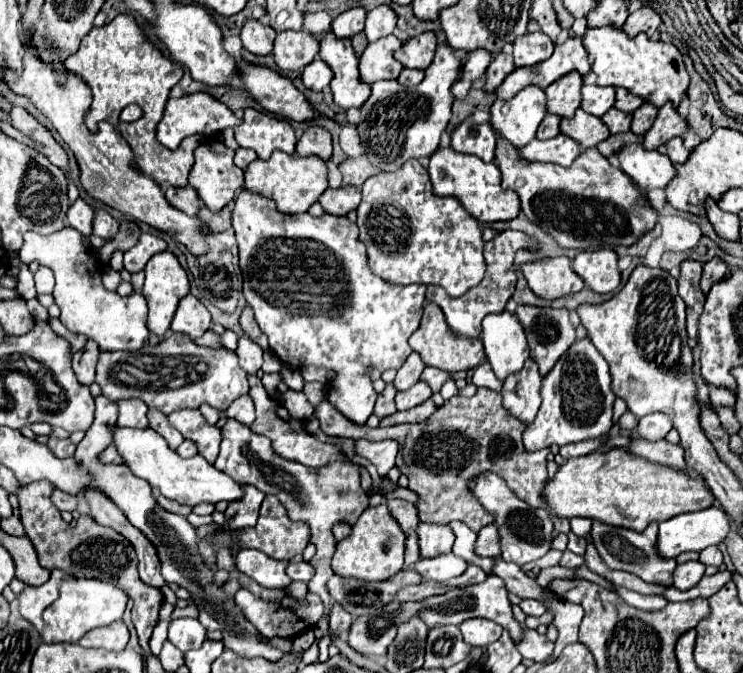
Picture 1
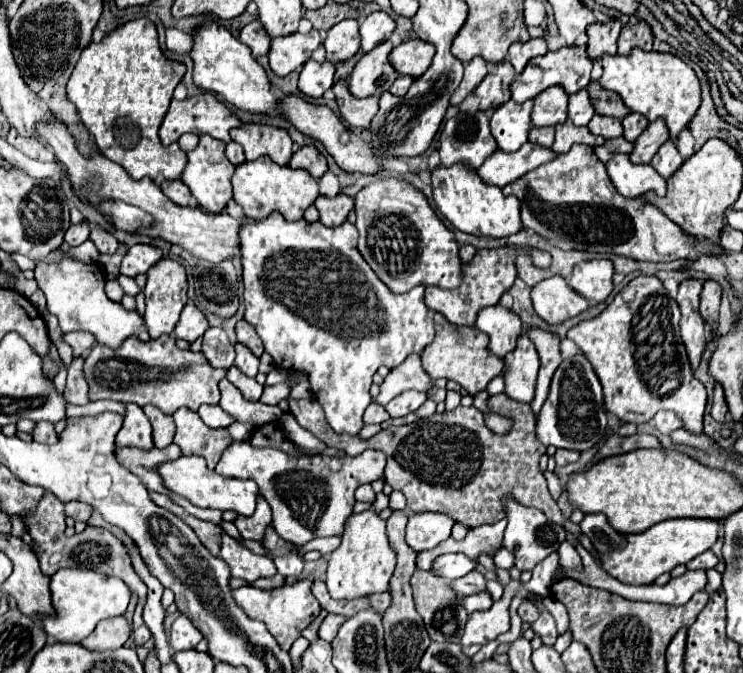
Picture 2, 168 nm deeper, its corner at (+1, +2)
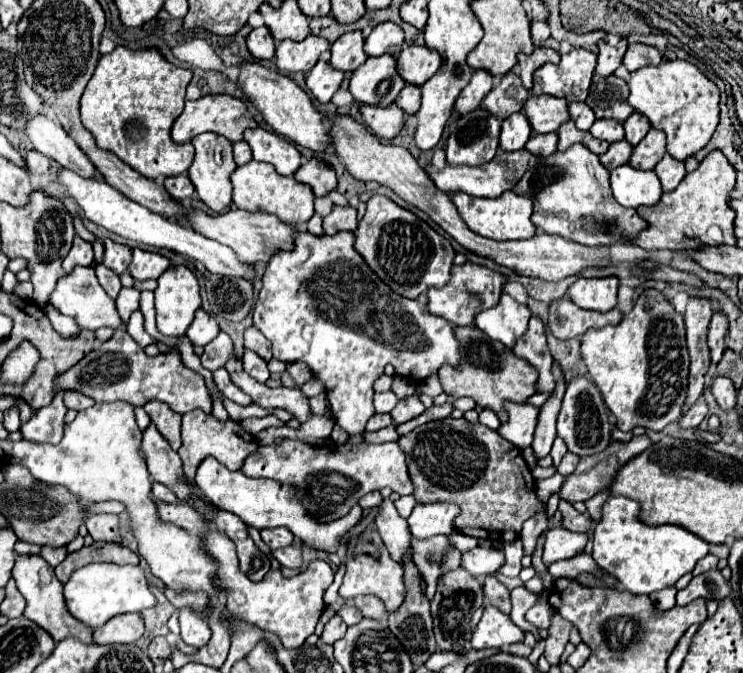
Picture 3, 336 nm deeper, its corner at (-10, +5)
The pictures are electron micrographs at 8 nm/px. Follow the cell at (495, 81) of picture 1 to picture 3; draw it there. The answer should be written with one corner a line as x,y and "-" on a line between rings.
513,72
505,74
499,84
493,86
493,90
483,98
481,108
491,112
493,116
505,120
515,112
523,110
525,100
529,98
529,92
523,88
519,76
515,76

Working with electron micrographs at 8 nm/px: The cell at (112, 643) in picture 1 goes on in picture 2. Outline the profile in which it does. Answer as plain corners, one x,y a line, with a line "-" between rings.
124,617
104,619
96,625
96,631
92,631
92,635
88,635
82,641
82,645
90,651
110,651
120,649
128,637
130,637
130,625
126,623

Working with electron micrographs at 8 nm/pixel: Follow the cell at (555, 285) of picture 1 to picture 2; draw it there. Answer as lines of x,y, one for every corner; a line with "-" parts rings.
562,275
544,279
532,287
532,303
536,313
550,325
562,323
568,317
582,313
590,303
588,299
576,295

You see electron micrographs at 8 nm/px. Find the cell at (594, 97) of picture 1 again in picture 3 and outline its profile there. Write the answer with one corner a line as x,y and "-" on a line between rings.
571,102
569,104
569,116
579,130
589,130
591,124
595,122
595,114
591,112
591,108
587,108
585,102

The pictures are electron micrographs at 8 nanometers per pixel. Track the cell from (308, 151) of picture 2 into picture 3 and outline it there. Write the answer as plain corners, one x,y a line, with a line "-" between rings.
311,158
307,160
295,174
293,178
301,184
311,186
311,190
315,192
317,198
327,196
329,192
333,192
337,188
337,178
335,178
335,170
331,170
327,164
323,164
319,158

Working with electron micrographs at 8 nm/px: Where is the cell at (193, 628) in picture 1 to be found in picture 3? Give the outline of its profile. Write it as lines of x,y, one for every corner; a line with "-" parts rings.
189,608
179,610
179,626
181,626
181,638
189,646
201,648
211,638
211,630
207,622
201,616
195,616
195,612
191,612

